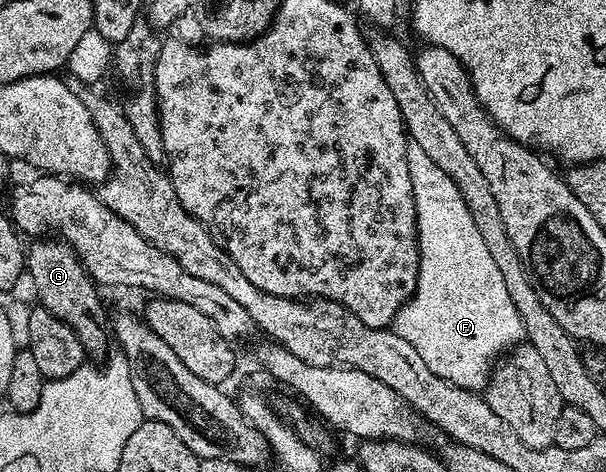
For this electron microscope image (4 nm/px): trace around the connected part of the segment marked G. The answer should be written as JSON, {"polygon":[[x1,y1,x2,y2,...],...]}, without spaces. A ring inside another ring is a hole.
{"polygon":[[45,235,37,240,41,239,42,241,35,242,33,246,30,244,27,249,27,277,33,280,33,289,37,292,38,299,41,300,38,301,40,308,51,311,51,315,63,319,70,325,79,335,79,343,83,343,85,352,90,358,101,356,104,358,111,349,109,346,109,341,111,345,111,317,105,314,105,305,101,302,100,295,97,294,98,286,68,242,53,235]]}

